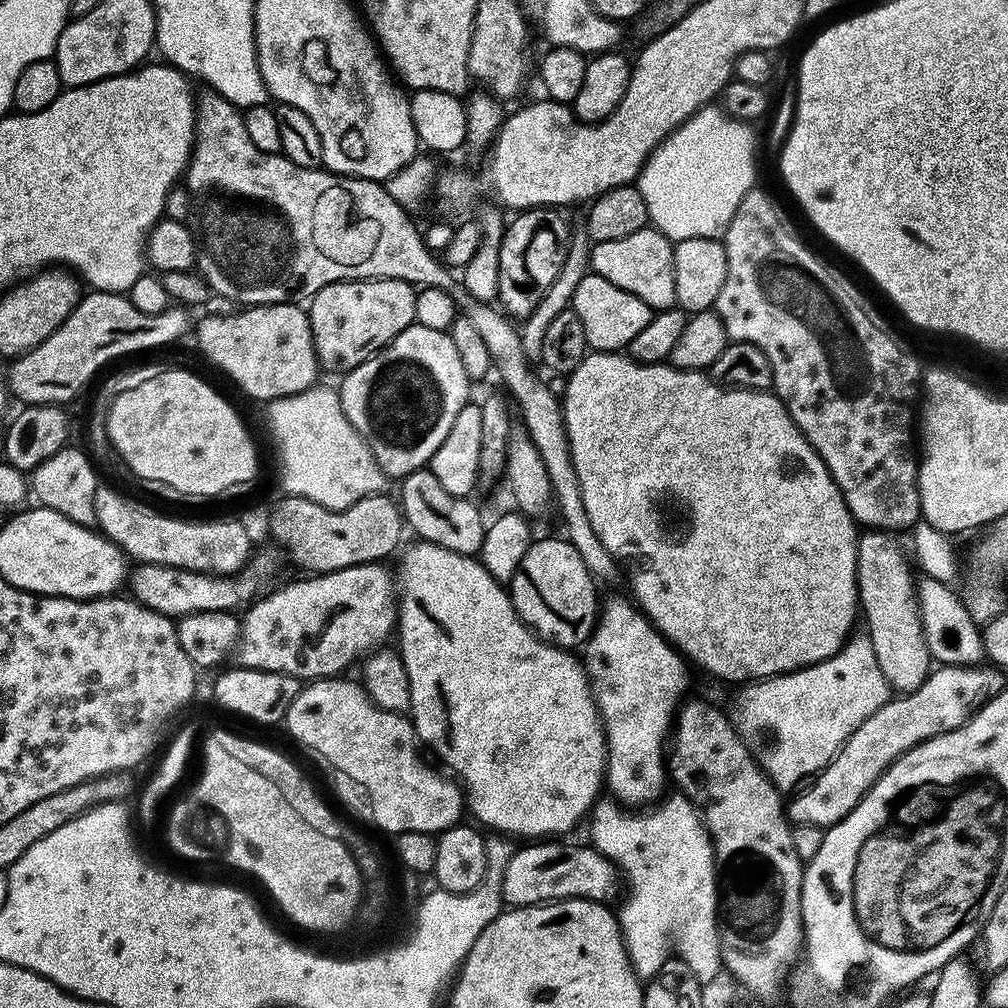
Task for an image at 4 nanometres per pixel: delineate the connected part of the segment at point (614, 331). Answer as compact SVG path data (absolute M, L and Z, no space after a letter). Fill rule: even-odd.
M595 274L585 275L578 283L570 306L582 321L586 330L586 342L594 352L620 352L627 349L628 344L650 325L654 315L654 310L646 302L642 302L642 298Z

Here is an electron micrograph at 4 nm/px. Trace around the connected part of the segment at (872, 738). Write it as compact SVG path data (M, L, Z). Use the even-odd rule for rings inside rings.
M945 664L929 672L918 686L918 690L890 698L878 710L874 710L866 722L858 725L846 738L827 766L815 773L812 785L801 796L796 796L786 808L786 815L793 825L813 824L829 829L854 806L886 769L903 752L908 752L931 736L941 736L960 728L973 712L977 712L986 701L991 700L1005 687L1005 673L996 666L969 666L967 664Z

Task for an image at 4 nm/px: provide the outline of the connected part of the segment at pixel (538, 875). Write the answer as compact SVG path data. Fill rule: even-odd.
M528 842L525 848L515 849L502 878L505 905L529 908L531 904L547 904L553 900L611 901L616 887L622 884L616 865L595 846L560 843L564 842Z

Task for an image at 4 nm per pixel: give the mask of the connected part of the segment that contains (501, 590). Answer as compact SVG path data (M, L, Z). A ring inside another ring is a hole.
M425 540L415 542L408 549L403 549L404 557L400 560L398 572L398 651L406 666L410 682L410 719L421 745L429 744L436 751L436 756L448 768L453 768L463 781L462 791L466 797L466 808L477 820L477 825L484 824L491 831L508 838L522 836L524 840L541 838L560 838L580 819L593 811L602 792L602 783L606 778L606 749L604 747L604 729L600 722L600 712L592 701L592 687L584 672L583 663L576 660L571 651L556 648L546 640L541 640L528 625L521 622L512 605L509 589L496 580L484 569L479 559L463 556L454 550L446 550L437 544Z

